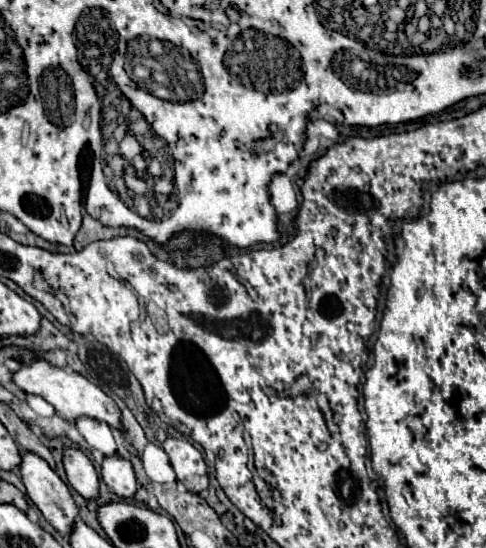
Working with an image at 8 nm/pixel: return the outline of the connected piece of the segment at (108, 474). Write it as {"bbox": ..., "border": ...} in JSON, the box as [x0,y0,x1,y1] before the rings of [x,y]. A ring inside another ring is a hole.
{"bbox":[102,457,138,499],"border":[[[104,457],[102,479],[120,499],[130,499],[138,489],[132,463],[122,457]]]}

